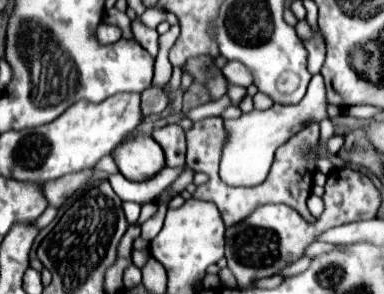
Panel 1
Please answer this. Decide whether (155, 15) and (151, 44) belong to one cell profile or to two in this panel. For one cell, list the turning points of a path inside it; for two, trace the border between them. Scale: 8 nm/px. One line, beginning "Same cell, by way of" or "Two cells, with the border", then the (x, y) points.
Two cells, with the border (138, 19), (147, 28), (157, 29)

